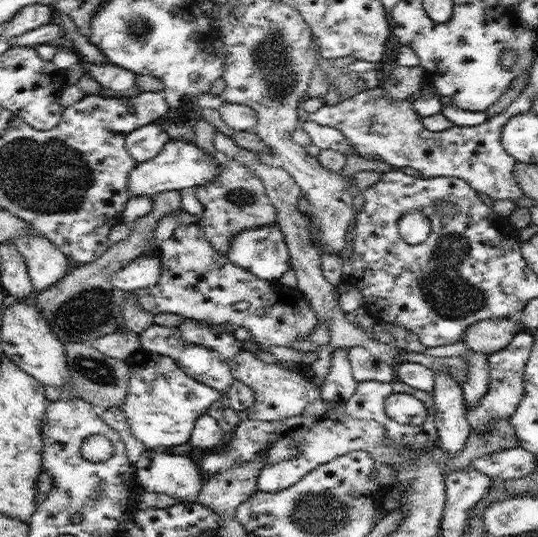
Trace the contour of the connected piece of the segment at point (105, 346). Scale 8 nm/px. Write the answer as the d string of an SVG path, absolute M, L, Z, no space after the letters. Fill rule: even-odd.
M125 329L92 339L91 344L101 354L124 361L140 346L140 341L137 332Z

